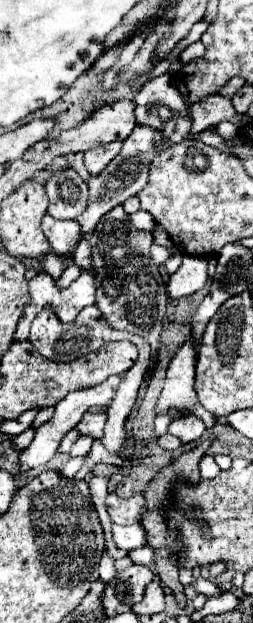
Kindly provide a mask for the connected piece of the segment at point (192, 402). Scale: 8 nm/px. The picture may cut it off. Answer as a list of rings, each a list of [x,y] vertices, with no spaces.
[[[188,340],[184,346],[180,346],[178,354],[174,356],[174,360],[172,360],[170,366],[168,366],[168,372],[166,372],[166,384],[164,384],[162,396],[160,396],[160,400],[158,400],[156,412],[160,414],[160,412],[166,412],[168,408],[176,408],[176,410],[192,410],[194,416],[198,416],[198,418],[204,420],[204,424],[206,424],[206,428],[208,428],[210,432],[218,432],[218,430],[224,428],[224,426],[214,424],[214,420],[212,420],[214,416],[212,416],[210,412],[206,412],[206,410],[198,404],[198,398],[196,398],[196,390],[194,390],[194,382],[196,382],[196,360],[198,360],[198,350],[196,350],[196,346],[192,344],[192,340]]]

